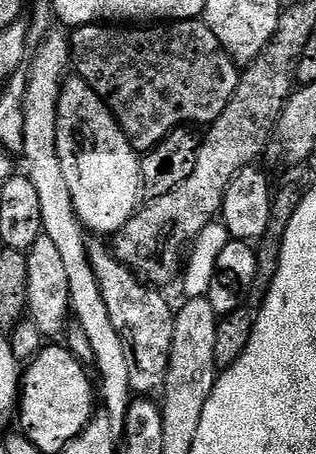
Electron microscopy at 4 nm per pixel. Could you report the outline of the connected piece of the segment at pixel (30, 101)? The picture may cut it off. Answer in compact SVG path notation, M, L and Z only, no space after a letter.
M57 30L39 45L34 60L32 55L28 63L27 97L24 99L23 107L24 147L20 155L22 159L26 158L24 174L30 178L32 185L36 185L36 193L40 196L40 221L43 232L57 246L65 266L70 286L70 310L76 320L76 326L84 333L84 337L88 337L88 345L92 345L92 367L100 384L101 402L102 399L106 402L103 403L104 409L112 417L112 429L122 433L132 402L128 381L128 357L124 357L122 338L112 326L112 317L108 317L108 305L104 305L104 297L100 297L100 285L96 285L96 275L92 273L90 258L86 253L87 240L84 229L78 222L78 215L72 205L72 193L68 193L68 180L64 177L64 168L60 165L60 157L56 153L58 102L62 85L66 82L72 67L70 35L65 30Z

